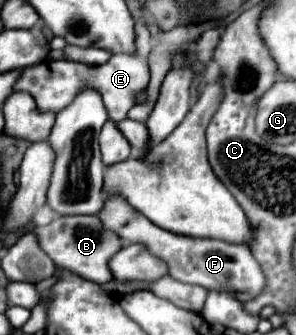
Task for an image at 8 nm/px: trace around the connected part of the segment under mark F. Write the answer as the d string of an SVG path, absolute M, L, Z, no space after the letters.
M119 197L105 199L103 211L97 215L103 221L103 227L117 233L125 243L145 245L155 257L161 257L169 265L169 275L181 283L195 283L209 291L225 291L237 297L247 295L247 299L257 297L265 287L265 277L259 263L253 259L251 249L243 243L225 243L221 239L201 239L169 233L153 225L147 217L135 211L129 203Z

